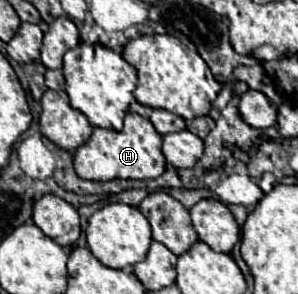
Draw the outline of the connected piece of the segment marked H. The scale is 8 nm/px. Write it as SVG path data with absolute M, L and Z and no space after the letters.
M127 114L125 126L121 132L95 128L91 138L77 148L75 152L75 170L83 180L115 180L115 178L129 178L129 180L145 180L145 178L157 178L165 172L165 156L161 152L163 136L153 128L153 124L139 116L139 114Z

